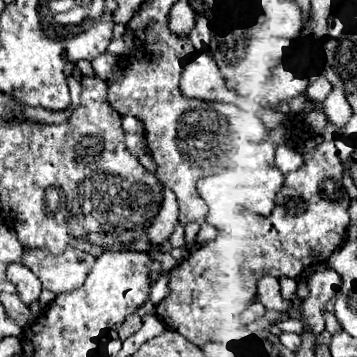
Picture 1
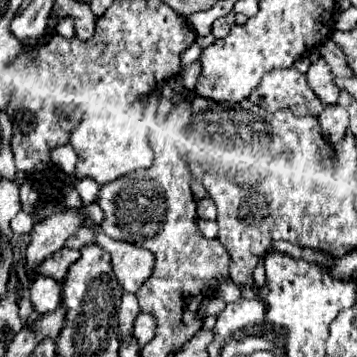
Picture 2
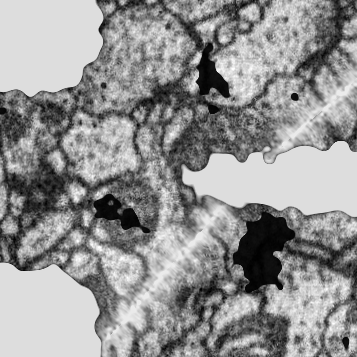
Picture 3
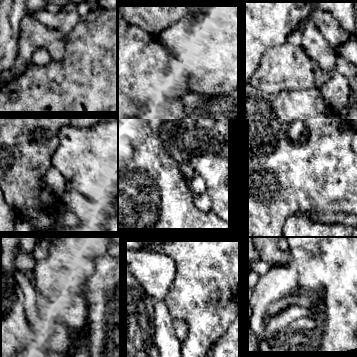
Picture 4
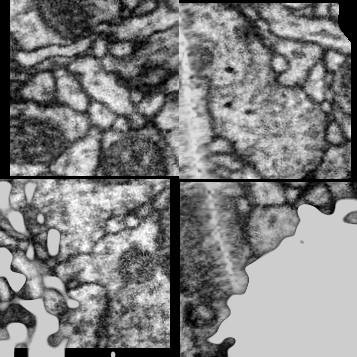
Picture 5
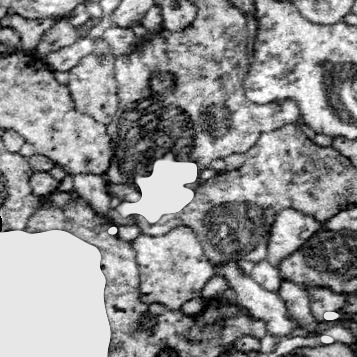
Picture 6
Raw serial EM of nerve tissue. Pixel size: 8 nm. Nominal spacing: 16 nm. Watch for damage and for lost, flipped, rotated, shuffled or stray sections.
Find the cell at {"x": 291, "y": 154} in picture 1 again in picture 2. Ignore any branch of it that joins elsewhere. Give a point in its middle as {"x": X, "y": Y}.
{"x": 64, "y": 158}

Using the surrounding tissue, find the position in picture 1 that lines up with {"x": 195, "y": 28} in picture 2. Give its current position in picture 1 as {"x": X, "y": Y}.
{"x": 157, "y": 319}

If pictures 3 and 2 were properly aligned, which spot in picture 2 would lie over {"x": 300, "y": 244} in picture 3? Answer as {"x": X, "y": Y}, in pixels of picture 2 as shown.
{"x": 303, "y": 251}

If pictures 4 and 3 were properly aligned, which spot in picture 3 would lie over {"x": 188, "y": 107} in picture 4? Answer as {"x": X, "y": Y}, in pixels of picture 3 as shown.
{"x": 198, "y": 115}

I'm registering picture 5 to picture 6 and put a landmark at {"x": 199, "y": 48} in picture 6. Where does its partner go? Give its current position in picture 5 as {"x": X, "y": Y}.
{"x": 152, "y": 337}

